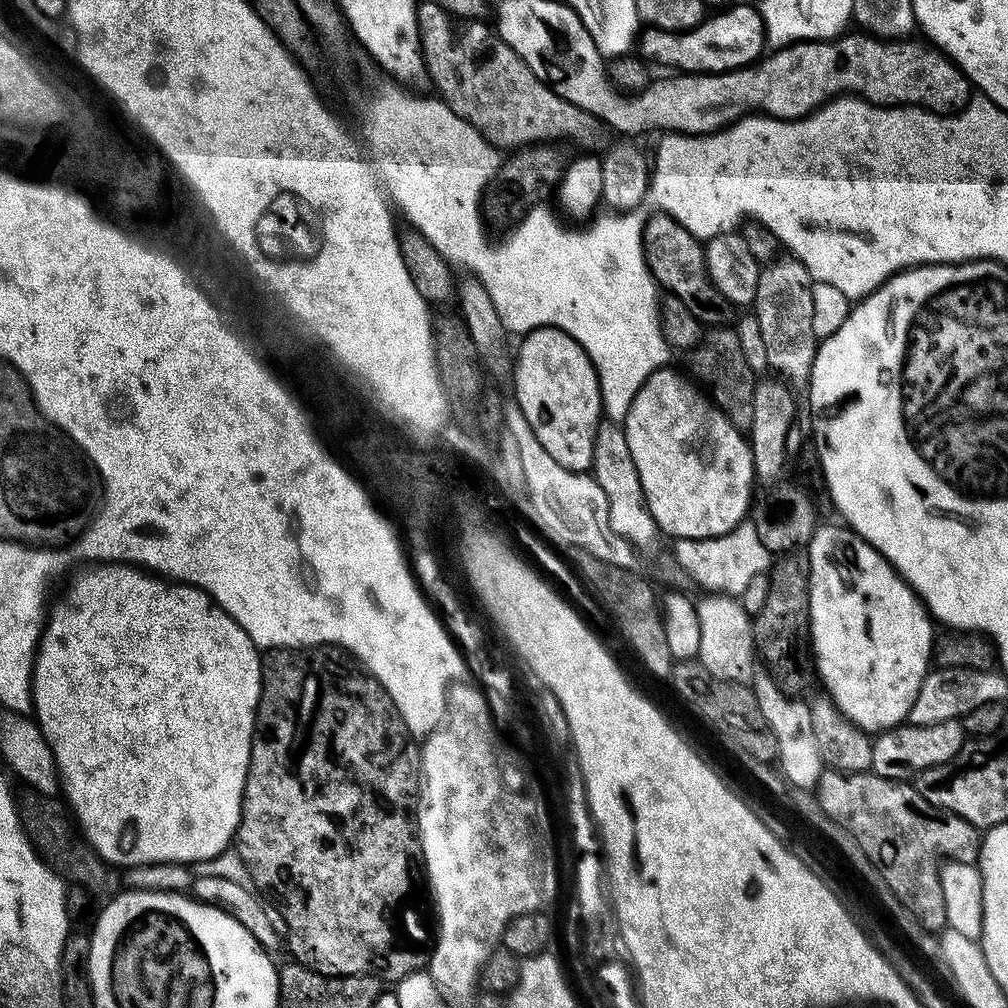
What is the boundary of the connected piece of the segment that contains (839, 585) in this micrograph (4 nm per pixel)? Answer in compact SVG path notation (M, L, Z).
M843 523L824 524L817 527L816 533L812 535L812 540L806 545L808 552L808 564L806 560L806 571L808 573L808 593L810 594L810 634L808 639L812 649L812 658L814 661L814 672L824 683L823 691L838 706L838 710L845 716L851 724L856 725L862 731L875 734L877 732L887 732L889 728L895 728L898 724L903 724L910 714L910 706L914 706L914 698L918 698L918 690L922 686L924 677L930 671L930 661L932 660L932 641L934 639L934 621L928 614L924 603L916 595L915 590L911 588L906 581L901 578L889 564L885 556L874 546L870 546L861 538L857 532Z

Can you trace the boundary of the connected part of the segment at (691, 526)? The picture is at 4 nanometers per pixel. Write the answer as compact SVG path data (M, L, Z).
M665 366L646 377L630 402L622 427L657 529L676 540L705 540L745 523L754 500L752 450L745 433L733 426L712 400L685 376L675 372L672 366Z

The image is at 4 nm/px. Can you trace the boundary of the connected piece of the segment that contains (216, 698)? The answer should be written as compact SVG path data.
M96 562L85 568L88 569L85 572L78 573L73 578L72 585L64 592L64 597L57 604L55 601L51 605L44 622L44 635L40 638L36 662L32 665L32 707L34 709L34 719L39 724L46 742L54 754L56 773L60 776L62 796L63 792L65 796L63 796L63 799L66 801L67 807L78 825L79 835L88 841L88 847L95 850L105 864L109 866L120 864L119 867L121 869L137 868L143 864L153 864L154 862L178 862L179 864L195 866L199 860L209 860L218 853L225 851L233 843L236 835L236 827L240 821L240 803L244 797L244 783L248 773L248 759L252 749L252 731L256 728L256 707L260 701L261 653L258 651L255 642L250 638L250 634L246 634L246 630L242 630L242 626L238 626L238 622L234 622L234 618L230 618L230 614L226 614L226 610L222 610L222 606L218 606L200 588L196 588L192 584L169 583L169 581L155 574L149 574L147 571L130 564Z

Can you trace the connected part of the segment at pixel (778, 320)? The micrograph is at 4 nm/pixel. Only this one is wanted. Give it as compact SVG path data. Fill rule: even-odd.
M791 254L781 255L771 264L763 265L758 278L754 313L765 342L768 367L773 373L781 372L776 373L781 377L789 376L784 378L793 385L809 383L818 347L818 338L814 334L813 283L806 266Z

